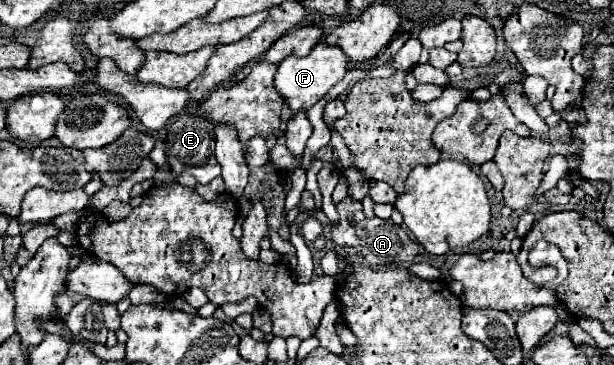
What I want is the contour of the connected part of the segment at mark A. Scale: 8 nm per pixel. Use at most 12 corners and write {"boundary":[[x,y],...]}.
{"boundary":[[361,201],[335,205],[331,241],[371,267],[413,263],[419,243]]}

